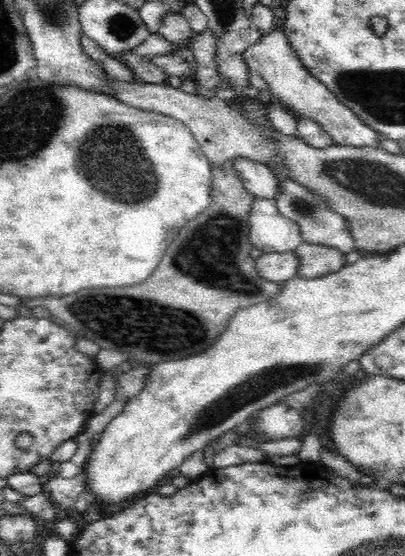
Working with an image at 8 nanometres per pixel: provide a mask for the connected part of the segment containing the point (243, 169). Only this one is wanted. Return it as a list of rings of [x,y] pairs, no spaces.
[[[234,157],[231,161],[244,187],[253,196],[276,199],[276,195],[280,195],[280,180],[271,168],[245,157]]]

